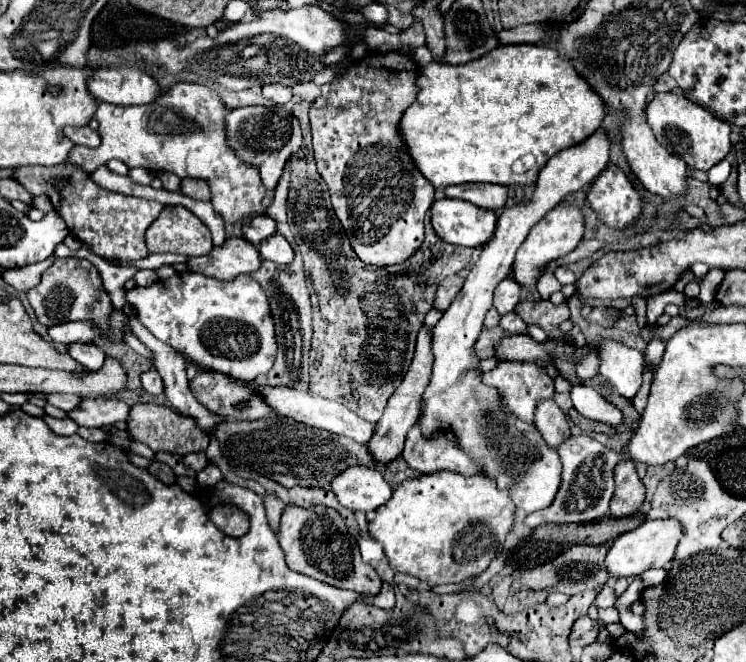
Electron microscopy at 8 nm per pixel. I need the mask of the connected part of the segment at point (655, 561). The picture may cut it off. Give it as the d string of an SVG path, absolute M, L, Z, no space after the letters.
M676 517L654 519L654 521L646 519L640 527L624 533L622 537L618 537L612 543L612 547L606 555L606 567L608 567L610 575L614 575L614 577L636 577L646 569L666 567L666 563L670 563L674 559L680 535L684 535L684 529Z

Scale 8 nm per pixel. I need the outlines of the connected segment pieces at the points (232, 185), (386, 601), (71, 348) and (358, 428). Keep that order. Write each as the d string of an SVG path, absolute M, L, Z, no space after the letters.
M176 83L170 91L162 91L162 95L150 105L114 105L114 103L100 101L96 119L100 123L98 133L102 135L102 145L98 149L74 149L70 153L70 161L82 167L82 171L86 173L94 173L98 165L104 165L110 159L122 159L130 169L146 167L150 171L172 171L178 177L206 179L212 189L212 205L224 217L224 221L236 223L250 217L252 213L262 215L266 211L266 205L264 205L266 189L262 187L258 169L242 163L228 147L228 141L222 129L226 111L228 109L222 105L222 101L212 89L204 85L194 85L194 83Z
M388 583L382 585L382 591L380 591L376 597L362 597L362 599L364 599L366 603L371 603L386 610L392 609L394 603L396 603L394 589L392 589L392 585L388 585Z
M74 343L74 345L68 345L66 351L74 361L82 363L90 371L98 371L106 359L106 355L94 343Z
M242 381L246 387L254 389L262 401L266 401L266 405L270 405L270 409L276 413L276 415L282 415L282 417L290 417L302 425L308 425L308 427L316 427L316 429L326 429L334 435L342 435L342 437L350 437L362 445L366 445L374 433L374 425L368 423L366 419L358 417L354 411L350 411L348 407L344 407L342 403L336 403L336 401L328 401L328 399L322 399L322 397L316 397L312 393L304 393L304 391L296 391L296 389L290 389L290 387L284 387L284 385L278 385L278 387L272 387L272 385L258 385L256 381Z

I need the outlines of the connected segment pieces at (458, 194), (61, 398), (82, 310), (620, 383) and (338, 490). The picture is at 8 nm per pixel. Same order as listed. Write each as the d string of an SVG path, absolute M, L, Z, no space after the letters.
M454 185L454 187L446 187L446 197L464 199L484 209L498 211L506 205L508 187L506 185Z
M52 393L52 395L46 395L46 403L54 405L54 407L60 407L64 411L72 411L72 409L78 407L80 397L78 395L68 395L68 393Z
M56 259L40 277L40 283L26 291L26 299L30 301L38 321L46 327L70 321L92 319L104 325L110 315L112 301L102 285L102 277L98 269L88 259Z
M604 341L602 347L598 347L598 353L602 357L602 363L600 363L600 373L618 389L618 393L626 399L632 399L640 385L642 385L642 371L644 371L644 353L642 351L636 351L636 349L628 349L626 345L622 343L616 343L616 341Z
M364 465L342 471L338 477L334 477L330 487L344 507L364 513L378 509L378 505L384 505L392 495L392 489L384 481L382 473Z

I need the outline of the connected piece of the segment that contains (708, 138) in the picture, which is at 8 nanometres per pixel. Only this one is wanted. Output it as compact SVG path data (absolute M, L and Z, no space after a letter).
M656 93L646 107L646 117L658 143L690 169L708 171L730 151L730 125L678 93Z

